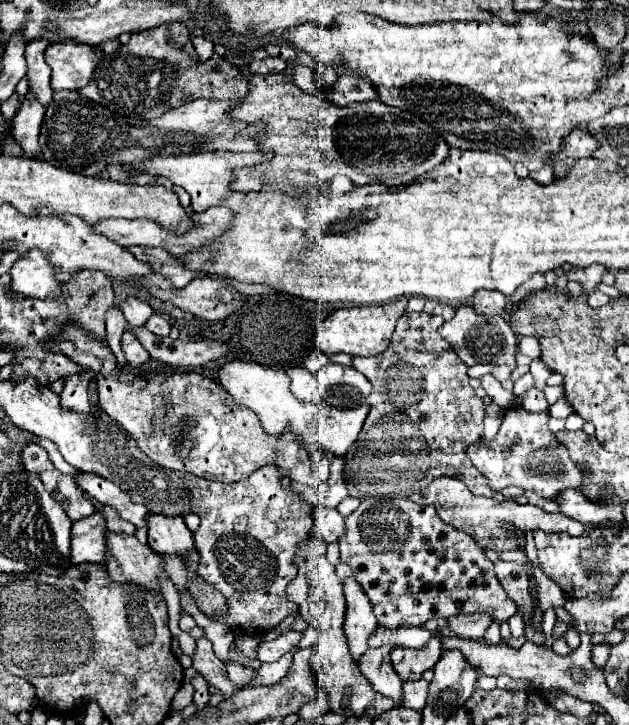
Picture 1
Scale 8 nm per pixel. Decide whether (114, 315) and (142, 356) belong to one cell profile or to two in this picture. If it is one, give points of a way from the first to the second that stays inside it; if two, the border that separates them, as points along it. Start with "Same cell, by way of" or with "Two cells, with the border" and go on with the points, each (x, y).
Two cells, with the border (127, 329), (124, 330), (124, 333), (122, 334), (121, 347), (124, 351), (128, 366)

